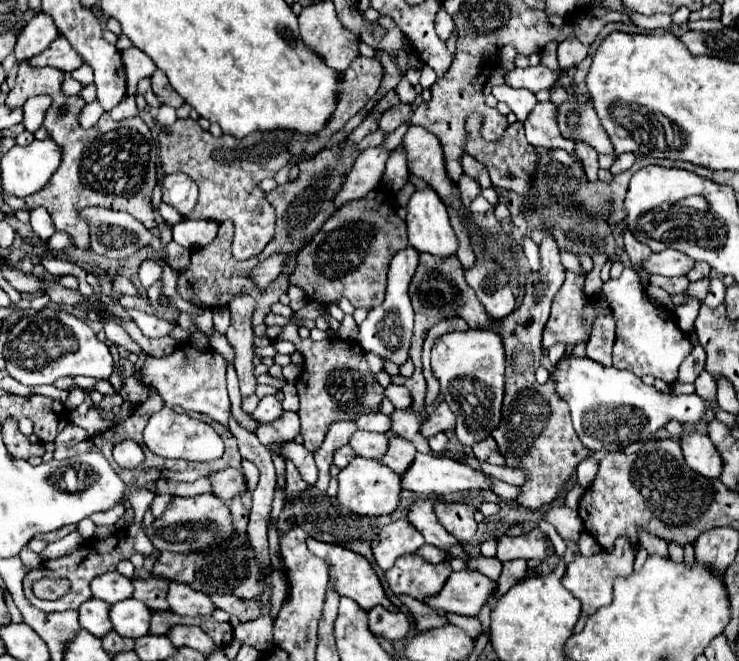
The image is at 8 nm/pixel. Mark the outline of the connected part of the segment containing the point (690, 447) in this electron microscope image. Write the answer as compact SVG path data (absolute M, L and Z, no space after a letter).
M689 430L681 438L681 450L685 456L685 462L691 470L705 478L719 478L721 474L721 462L719 454L715 454L715 446L711 444L707 434Z

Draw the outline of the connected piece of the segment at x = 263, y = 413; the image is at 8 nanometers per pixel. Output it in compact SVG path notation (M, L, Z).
M265 396L259 400L259 406L255 408L253 418L259 420L261 424L267 424L267 422L273 422L275 418L279 418L281 414L283 414L281 402L275 396Z

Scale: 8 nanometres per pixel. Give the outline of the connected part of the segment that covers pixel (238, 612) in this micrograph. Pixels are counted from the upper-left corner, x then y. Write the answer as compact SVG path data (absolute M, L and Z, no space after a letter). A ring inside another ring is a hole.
M209 594L211 602L229 612L229 614L235 614L241 622L247 622L247 620L255 620L261 616L261 602L253 602L253 600L241 600L241 598L235 598L235 596L223 596L223 594Z

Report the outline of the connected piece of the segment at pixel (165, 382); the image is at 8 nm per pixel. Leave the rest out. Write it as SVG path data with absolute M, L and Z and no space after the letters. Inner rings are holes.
M179 344L177 350L167 358L147 358L141 380L153 384L169 408L181 406L185 412L201 412L215 422L227 426L231 416L231 404L225 386L225 360L217 352L199 352L191 344Z

